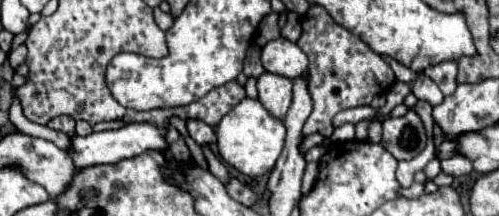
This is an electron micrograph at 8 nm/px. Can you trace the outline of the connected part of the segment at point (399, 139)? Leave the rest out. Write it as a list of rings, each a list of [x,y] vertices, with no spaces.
[[[410,110],[402,118],[384,118],[384,134],[382,146],[396,160],[412,160],[420,150],[424,150],[428,138],[420,118]]]

